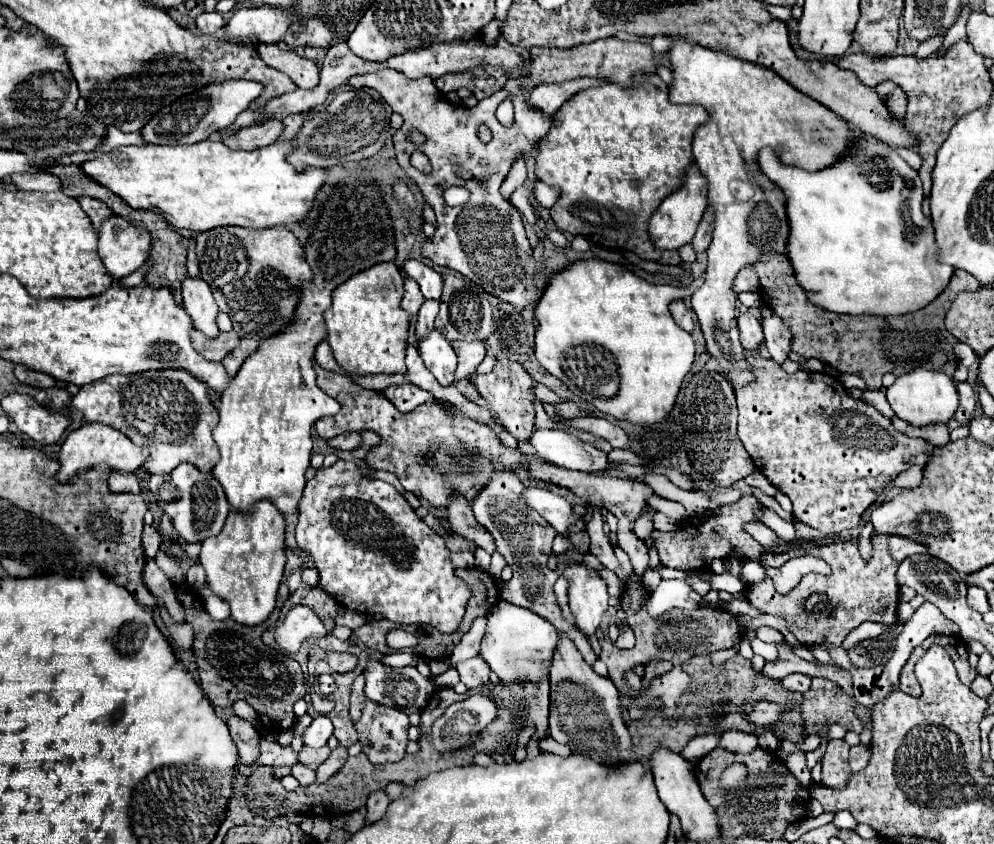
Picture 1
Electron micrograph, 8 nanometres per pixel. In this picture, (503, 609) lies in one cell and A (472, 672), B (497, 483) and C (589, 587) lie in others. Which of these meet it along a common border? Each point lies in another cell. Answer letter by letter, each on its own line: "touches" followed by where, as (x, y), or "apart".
A: touches (485, 662)
B: touches (531, 611)
C: apart

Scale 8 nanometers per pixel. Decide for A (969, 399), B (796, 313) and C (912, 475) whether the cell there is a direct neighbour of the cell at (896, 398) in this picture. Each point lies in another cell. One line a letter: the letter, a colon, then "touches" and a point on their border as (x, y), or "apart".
A: touches (959, 399)
B: touches (928, 369)
C: apart

